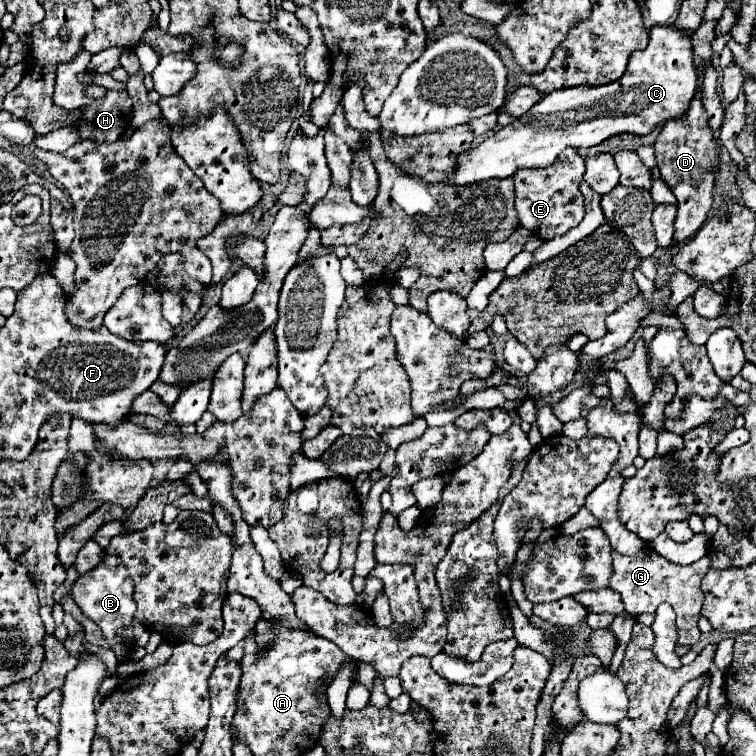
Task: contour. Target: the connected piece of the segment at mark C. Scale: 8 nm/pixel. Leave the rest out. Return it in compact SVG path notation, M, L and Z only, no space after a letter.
M653 27L649 31L649 45L643 51L635 51L631 55L627 71L623 79L617 79L615 83L599 85L599 87L571 87L571 89L559 89L549 95L545 95L535 107L531 107L529 113L519 117L513 125L507 125L499 131L495 131L489 139L485 139L479 147L463 153L457 157L457 171L453 179L449 179L451 185L471 185L485 179L503 179L515 175L517 169L527 167L547 167L555 163L559 153L565 147L595 147L601 145L605 139L633 133L633 135L649 135L655 127L671 121L681 119L687 113L687 105L691 105L691 99L697 93L697 81L699 73L691 57L691 37L673 27Z

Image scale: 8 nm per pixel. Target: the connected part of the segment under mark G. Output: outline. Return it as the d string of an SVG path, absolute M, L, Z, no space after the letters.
M649 547L635 555L621 555L613 551L613 575L611 575L611 589L615 589L621 599L625 611L631 615L640 613L652 613L661 603L669 603L673 611L677 613L677 631L679 631L679 645L695 645L701 637L701 631L697 627L701 619L701 607L703 607L703 591L701 591L701 579L711 569L711 557L699 559L693 565L675 565Z

